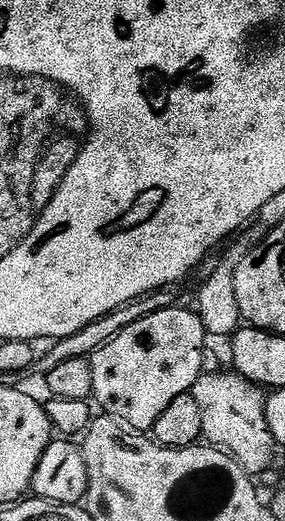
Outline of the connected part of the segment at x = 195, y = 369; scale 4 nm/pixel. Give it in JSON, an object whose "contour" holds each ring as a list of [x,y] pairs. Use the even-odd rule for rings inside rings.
{"contour":[[[173,306],[166,310],[158,310],[134,322],[134,326],[126,326],[122,334],[106,342],[90,358],[94,370],[92,394],[95,403],[97,405],[100,403],[104,407],[101,409],[107,415],[117,416],[120,423],[127,424],[129,428],[141,434],[151,433],[158,418],[162,418],[162,414],[166,411],[166,406],[170,406],[174,398],[191,392],[203,373],[202,352],[206,347],[206,333],[200,321],[199,311],[189,308]]]}

